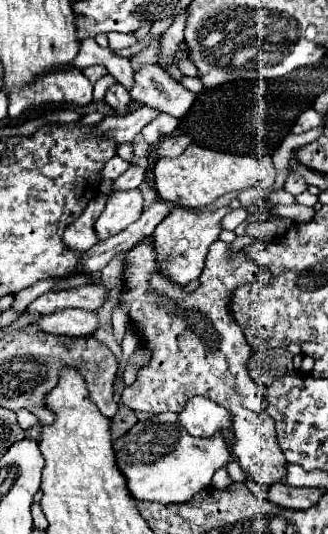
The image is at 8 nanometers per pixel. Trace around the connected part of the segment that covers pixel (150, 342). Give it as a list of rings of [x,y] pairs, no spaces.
[[[151,240],[137,242],[137,246],[131,248],[125,258],[125,284],[129,290],[121,292],[119,298],[129,306],[129,318],[133,326],[137,328],[137,332],[143,336],[143,344],[153,352],[153,358],[145,368],[139,370],[135,384],[123,388],[121,402],[135,412],[163,414],[163,412],[181,412],[187,400],[191,400],[193,396],[203,396],[227,408],[233,414],[233,432],[237,438],[235,448],[233,448],[235,458],[239,460],[249,480],[255,480],[259,486],[269,490],[273,484],[285,482],[287,460],[277,444],[275,420],[267,412],[263,412],[265,390],[247,372],[247,362],[253,354],[253,348],[249,348],[249,342],[245,340],[241,326],[237,326],[233,316],[229,314],[231,292],[241,284],[255,282],[259,276],[261,280],[271,280],[271,274],[263,272],[245,254],[237,252],[229,258],[229,244],[217,240],[209,248],[209,254],[205,260],[205,276],[199,278],[201,280],[199,288],[191,294],[185,294],[183,286],[175,286],[173,282],[169,282],[165,276],[157,272],[157,262],[155,262]]]

